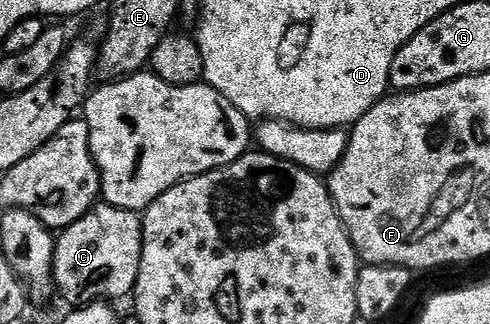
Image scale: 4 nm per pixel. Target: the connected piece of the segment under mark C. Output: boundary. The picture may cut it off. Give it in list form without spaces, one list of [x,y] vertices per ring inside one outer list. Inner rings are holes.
[[[97,204],[87,210],[74,224],[64,227],[56,238],[56,251],[52,261],[52,277],[55,289],[68,302],[89,306],[91,302],[103,302],[112,298],[124,298],[133,293],[138,280],[138,268],[142,260],[141,215],[134,210],[123,210],[117,206]]]

